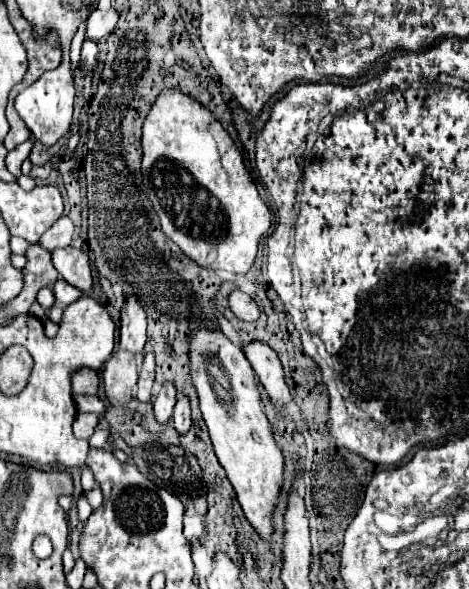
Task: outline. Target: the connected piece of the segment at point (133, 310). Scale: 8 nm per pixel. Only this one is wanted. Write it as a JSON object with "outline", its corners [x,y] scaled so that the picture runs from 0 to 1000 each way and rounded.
{"outline":[[[269,503],[256,526],[256,591],[303,601],[311,584],[311,530],[286,503]]]}

